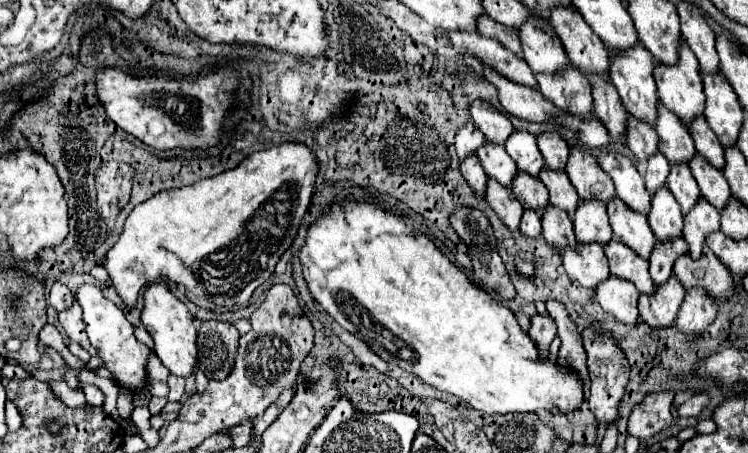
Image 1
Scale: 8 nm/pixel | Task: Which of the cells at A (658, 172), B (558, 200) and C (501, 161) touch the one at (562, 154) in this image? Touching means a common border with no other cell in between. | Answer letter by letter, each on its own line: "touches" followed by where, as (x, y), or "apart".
A: apart
B: touches (554, 170)
C: apart

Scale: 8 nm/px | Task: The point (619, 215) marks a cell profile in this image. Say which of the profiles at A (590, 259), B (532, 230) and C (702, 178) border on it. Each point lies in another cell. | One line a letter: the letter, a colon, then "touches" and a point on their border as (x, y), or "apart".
A: apart
B: apart
C: apart

